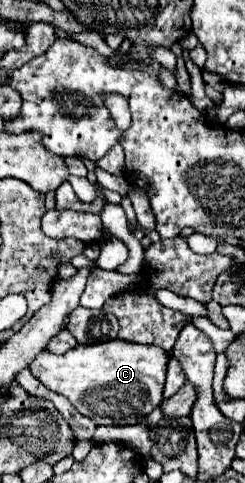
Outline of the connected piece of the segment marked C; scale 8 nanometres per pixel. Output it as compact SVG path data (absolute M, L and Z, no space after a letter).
M123 340L103 344L77 344L57 356L43 350L29 366L33 376L49 390L63 394L83 416L95 418L97 426L129 426L147 416L163 400L167 352Z

